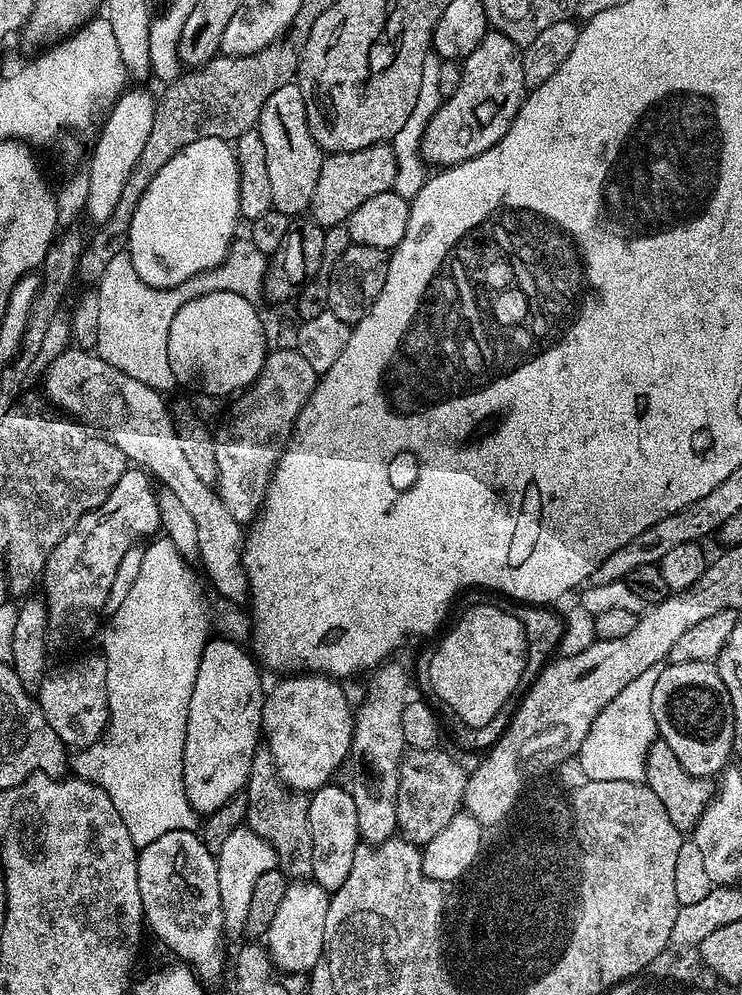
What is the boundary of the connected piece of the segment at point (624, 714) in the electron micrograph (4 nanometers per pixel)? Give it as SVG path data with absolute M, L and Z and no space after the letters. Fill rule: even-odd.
M655 663L634 678L595 718L578 753L582 776L592 781L638 781L645 776L649 746L658 738L653 714L653 690L664 664Z

